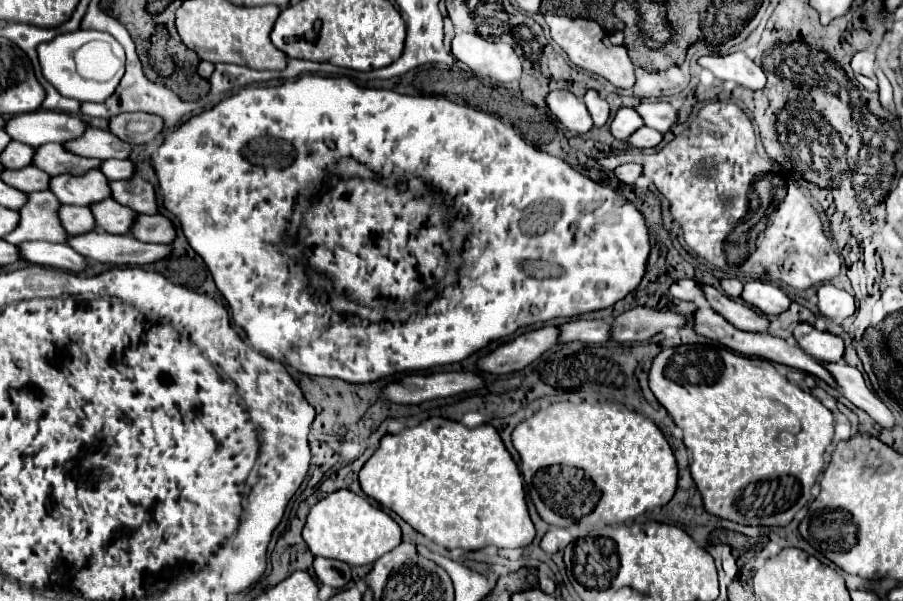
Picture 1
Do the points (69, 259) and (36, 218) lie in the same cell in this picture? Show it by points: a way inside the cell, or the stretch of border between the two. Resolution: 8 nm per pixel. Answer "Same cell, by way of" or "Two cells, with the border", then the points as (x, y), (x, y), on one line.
Two cells, with the border (19, 245), (24, 242), (35, 241), (46, 241), (60, 244), (67, 243)

